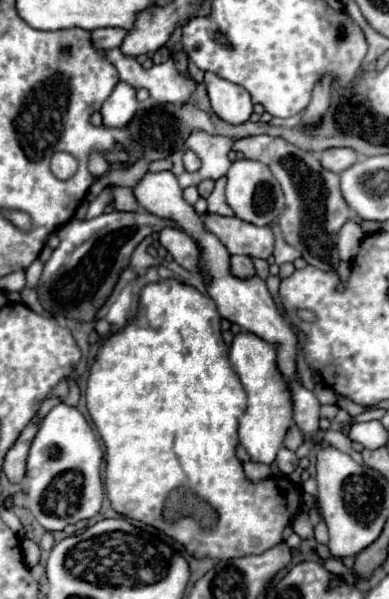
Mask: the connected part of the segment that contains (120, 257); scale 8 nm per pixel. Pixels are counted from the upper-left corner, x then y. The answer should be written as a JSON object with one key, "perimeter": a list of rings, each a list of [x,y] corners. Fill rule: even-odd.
{"perimeter":[[[147,211],[137,213],[103,213],[90,221],[71,219],[59,228],[60,244],[43,267],[37,283],[37,297],[47,313],[53,317],[93,321],[97,311],[113,293],[119,275],[129,267],[135,247],[151,233],[161,231],[165,225],[175,227],[173,221],[155,217]],[[107,225],[107,229],[103,229]]]}

